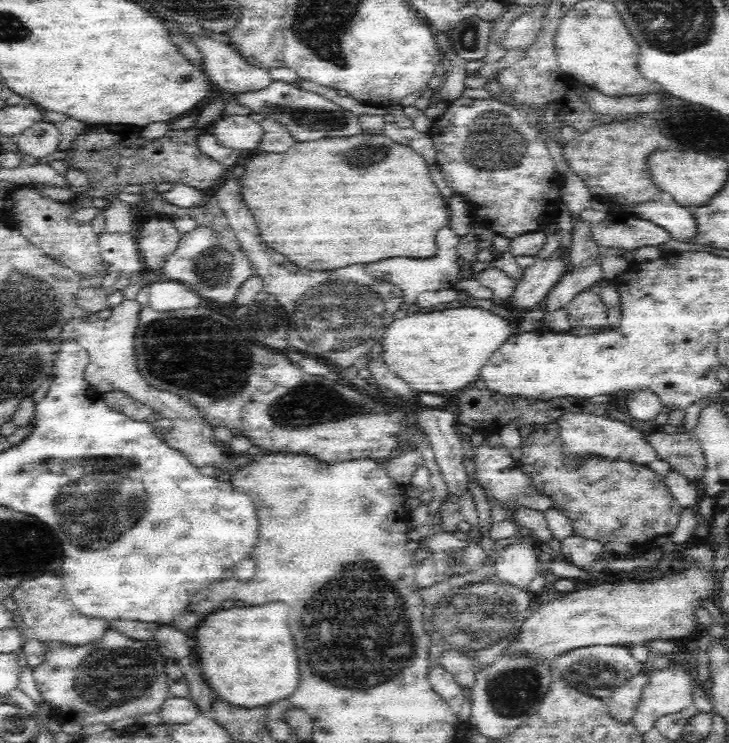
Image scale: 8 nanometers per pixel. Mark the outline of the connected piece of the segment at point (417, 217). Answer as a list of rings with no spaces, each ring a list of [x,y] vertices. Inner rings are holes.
[[[357,134],[356,136],[338,137],[338,138],[321,138],[308,142],[296,142],[290,150],[284,154],[262,154],[254,156],[246,164],[246,172],[242,178],[242,200],[252,212],[256,226],[260,230],[262,242],[266,242],[272,250],[284,254],[290,262],[294,262],[300,268],[308,270],[336,270],[344,268],[350,264],[370,264],[378,262],[384,258],[396,258],[396,256],[408,256],[408,258],[430,258],[437,251],[437,234],[440,228],[451,226],[454,216],[449,212],[447,200],[443,198],[434,186],[429,167],[425,160],[414,152],[409,146],[404,146],[394,142],[392,139],[383,134]]]

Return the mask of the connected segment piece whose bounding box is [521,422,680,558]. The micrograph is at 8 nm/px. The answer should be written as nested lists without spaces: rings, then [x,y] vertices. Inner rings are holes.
[[[557,422],[549,423],[544,428],[534,430],[532,434],[521,440],[522,445],[522,466],[529,473],[531,483],[540,494],[550,496],[554,507],[562,514],[568,516],[574,533],[587,540],[598,540],[616,557],[637,557],[640,552],[650,549],[651,541],[658,536],[670,535],[678,524],[680,509],[675,498],[670,494],[665,483],[665,478],[655,474],[647,466],[641,466],[634,462],[609,462],[597,458],[586,458],[582,464],[571,470],[565,464],[565,447],[559,437]]]

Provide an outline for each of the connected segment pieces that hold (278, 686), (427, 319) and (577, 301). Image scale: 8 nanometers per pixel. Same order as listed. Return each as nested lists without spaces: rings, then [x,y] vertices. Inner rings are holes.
[[[270,602],[264,606],[230,608],[210,614],[196,628],[196,656],[204,668],[204,678],[208,686],[218,692],[218,696],[233,706],[256,708],[269,706],[276,700],[288,698],[298,686],[298,660],[292,634],[288,630],[288,606],[282,602]]]
[[[461,306],[446,308],[441,311],[433,311],[430,314],[420,310],[406,315],[401,319],[394,319],[384,331],[380,340],[382,352],[381,359],[396,376],[404,378],[415,392],[450,392],[450,390],[463,390],[468,384],[472,384],[482,366],[488,359],[514,334],[516,322],[504,319],[481,307]]]
[[[594,289],[577,294],[564,308],[571,327],[609,328],[604,301]]]

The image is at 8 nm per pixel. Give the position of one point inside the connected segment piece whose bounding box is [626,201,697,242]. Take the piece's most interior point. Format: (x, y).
(676, 219)

